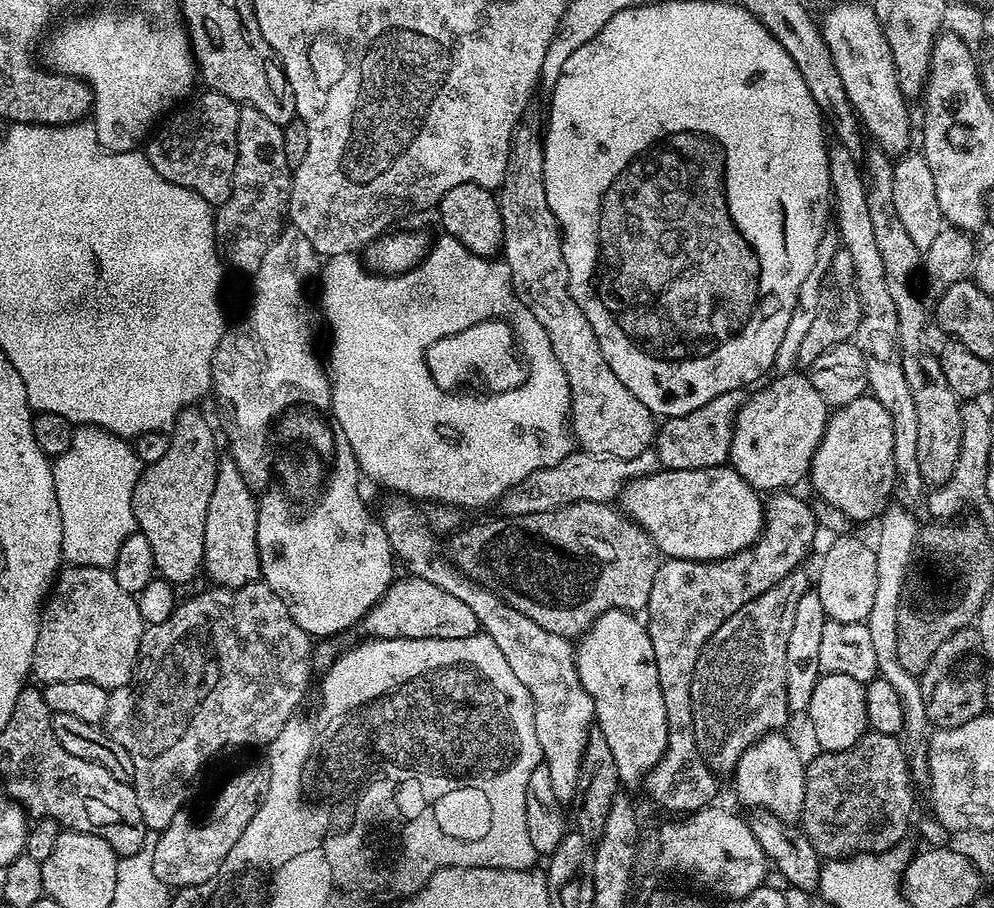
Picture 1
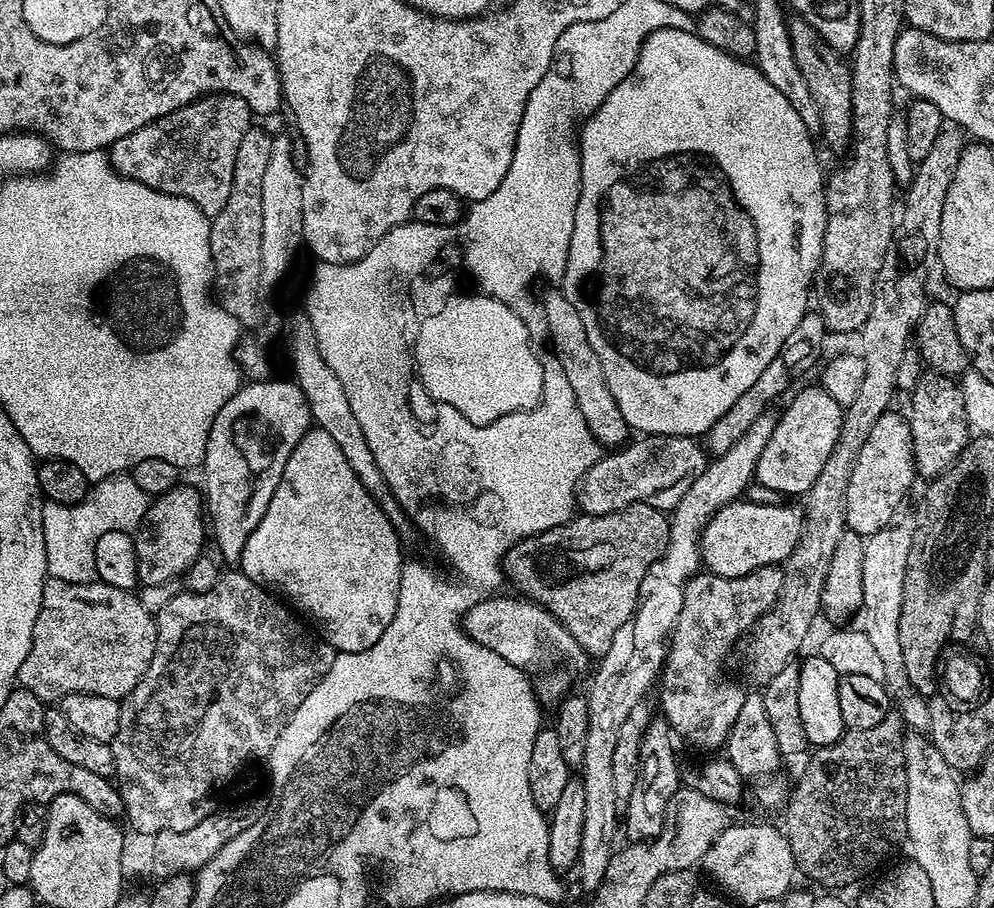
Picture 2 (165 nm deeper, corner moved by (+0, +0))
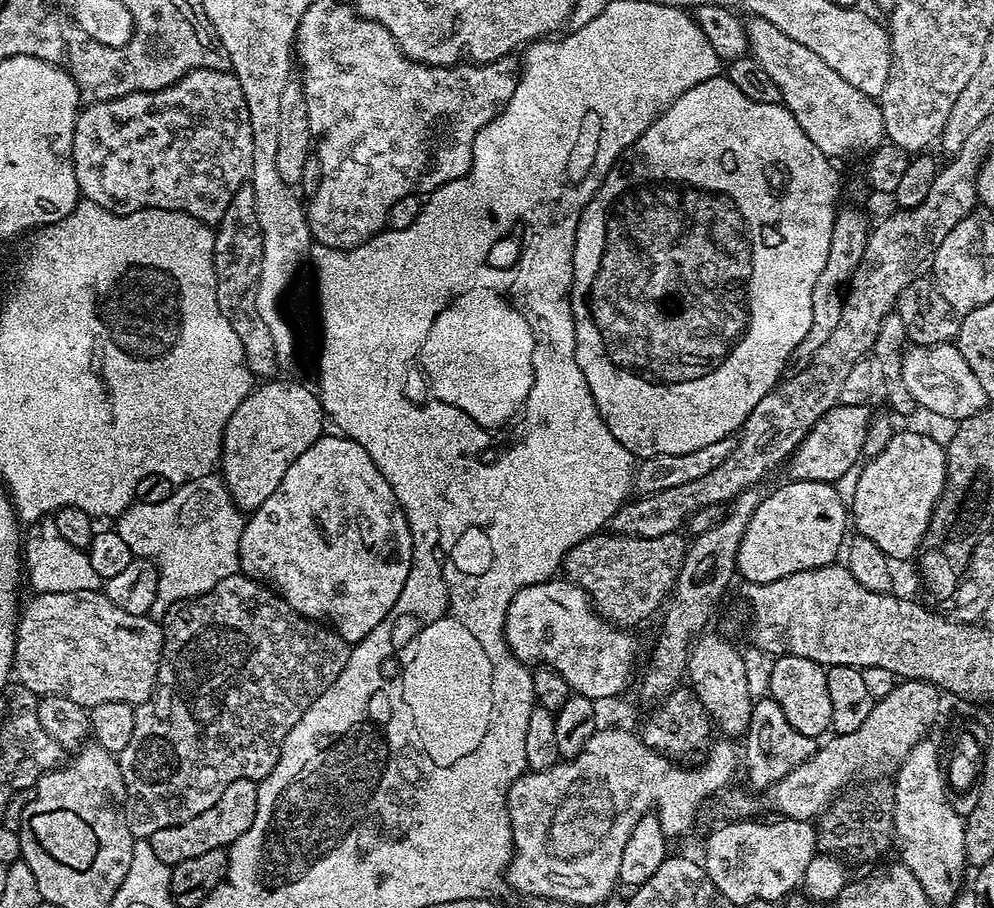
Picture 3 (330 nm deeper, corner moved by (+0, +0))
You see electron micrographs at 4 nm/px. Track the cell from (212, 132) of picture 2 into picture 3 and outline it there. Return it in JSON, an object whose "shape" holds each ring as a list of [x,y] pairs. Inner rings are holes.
{"shape":[[[199,68],[188,72],[178,82],[153,92],[135,92],[119,96],[113,100],[98,100],[81,107],[72,135],[72,169],[80,187],[83,199],[102,206],[102,210],[110,210],[119,216],[137,212],[143,208],[158,210],[174,210],[185,212],[198,218],[209,226],[220,223],[222,214],[226,214],[226,206],[230,206],[230,198],[238,194],[238,190],[249,183],[252,175],[252,159],[254,158],[254,134],[250,134],[250,110],[246,110],[246,94],[242,94],[242,86],[238,86],[238,78],[231,70],[210,70]]]}

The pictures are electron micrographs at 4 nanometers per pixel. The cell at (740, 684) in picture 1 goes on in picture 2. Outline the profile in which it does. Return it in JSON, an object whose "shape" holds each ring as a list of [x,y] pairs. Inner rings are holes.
{"shape":[[[946,126],[934,140],[926,158],[917,163],[912,181],[907,185],[904,208],[901,216],[899,213],[893,231],[891,248],[878,270],[870,316],[858,331],[858,352],[864,357],[862,387],[854,402],[850,402],[850,406],[844,409],[838,442],[834,442],[834,450],[830,450],[814,486],[810,486],[806,493],[808,508],[803,509],[804,529],[798,546],[794,546],[782,565],[784,585],[780,597],[776,599],[775,606],[747,633],[742,644],[744,672],[756,686],[767,684],[774,678],[774,674],[778,674],[778,670],[782,670],[782,666],[797,659],[796,651],[803,646],[804,639],[816,620],[816,614],[818,616],[821,611],[820,599],[827,570],[830,569],[830,560],[837,549],[838,540],[846,531],[846,490],[850,486],[850,474],[854,472],[854,462],[858,462],[862,446],[870,438],[870,430],[874,430],[874,422],[878,422],[878,418],[889,411],[891,404],[888,403],[891,402],[892,395],[897,395],[895,374],[897,367],[906,363],[904,351],[910,348],[916,323],[924,312],[924,283],[928,280],[928,263],[931,260],[933,263],[940,245],[946,193],[964,147],[965,133],[956,126]]]}

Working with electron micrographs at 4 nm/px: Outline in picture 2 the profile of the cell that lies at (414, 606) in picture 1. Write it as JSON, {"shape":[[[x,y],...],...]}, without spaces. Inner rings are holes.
{"shape":[[[519,594],[512,596],[489,595],[488,599],[480,600],[464,615],[462,627],[464,633],[478,646],[486,646],[486,650],[494,650],[498,658],[506,658],[518,669],[529,670],[544,664],[551,658],[552,652],[560,660],[568,664],[585,663],[584,652],[570,638],[570,634],[554,619],[548,611],[533,600]]]}

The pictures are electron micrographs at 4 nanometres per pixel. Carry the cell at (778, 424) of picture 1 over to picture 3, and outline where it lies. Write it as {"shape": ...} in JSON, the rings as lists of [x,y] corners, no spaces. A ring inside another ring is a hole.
{"shape":[[[836,403],[830,411],[822,414],[787,461],[786,467],[792,471],[791,479],[826,482],[827,484],[840,482],[840,479],[851,470],[852,463],[861,459],[862,444],[866,439],[869,417],[868,404],[846,406]]]}

